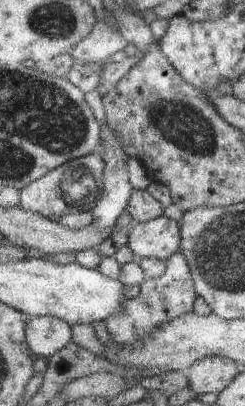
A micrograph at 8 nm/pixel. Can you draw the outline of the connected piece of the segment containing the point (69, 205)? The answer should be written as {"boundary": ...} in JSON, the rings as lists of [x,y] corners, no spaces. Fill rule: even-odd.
{"boundary":[[[101,151],[87,158],[72,160],[21,189],[21,208],[48,219],[57,219],[64,214],[75,214],[79,211],[92,211],[104,194],[104,172],[105,159]]]}

